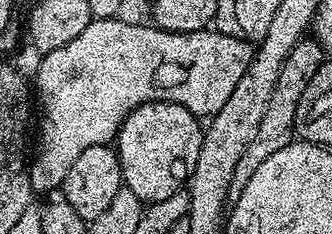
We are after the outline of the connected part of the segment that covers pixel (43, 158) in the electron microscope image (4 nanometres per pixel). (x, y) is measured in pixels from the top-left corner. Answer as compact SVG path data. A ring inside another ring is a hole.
M94 18L88 26L84 26L81 34L76 34L76 38L72 38L72 42L68 42L68 46L60 46L60 50L52 50L45 53L42 58L42 65L36 75L36 104L42 107L42 121L38 124L38 145L33 145L32 159L29 161L30 170L30 186L35 193L50 192L61 189L62 179L68 174L72 162L76 162L76 158L80 158L83 150L88 150L88 146L96 146L97 144L110 144L115 139L122 125L122 119L128 115L133 108L139 108L141 104L151 104L152 102L168 102L169 104L179 104L184 106L192 115L199 118L209 118L220 110L220 106L224 106L224 102L228 102L228 94L232 94L232 90L236 90L236 82L240 82L240 78L244 78L244 70L248 70L248 66L254 57L254 48L251 41L245 38L239 38L237 35L229 36L226 32L210 32L211 30L203 30L201 32L166 32L163 28L156 28L149 23L146 24L129 24L123 18Z

